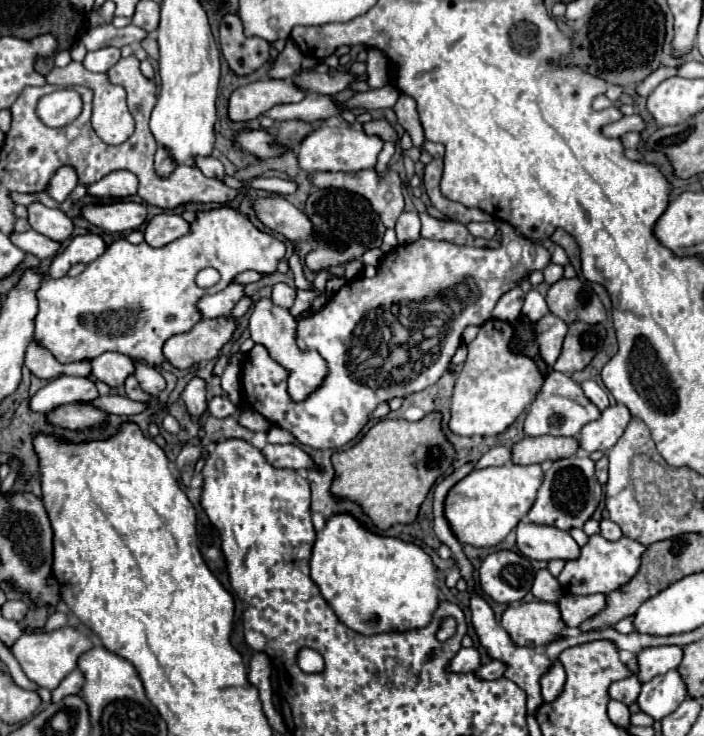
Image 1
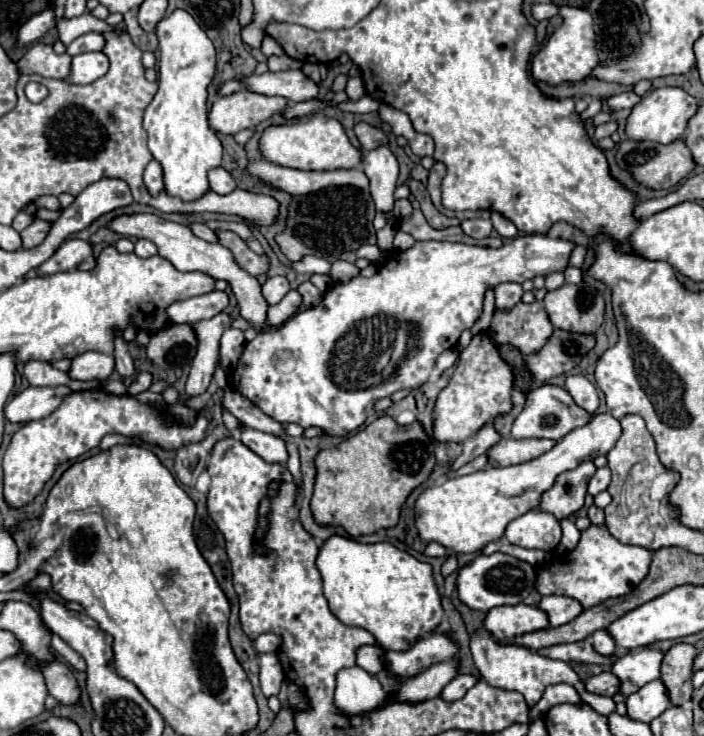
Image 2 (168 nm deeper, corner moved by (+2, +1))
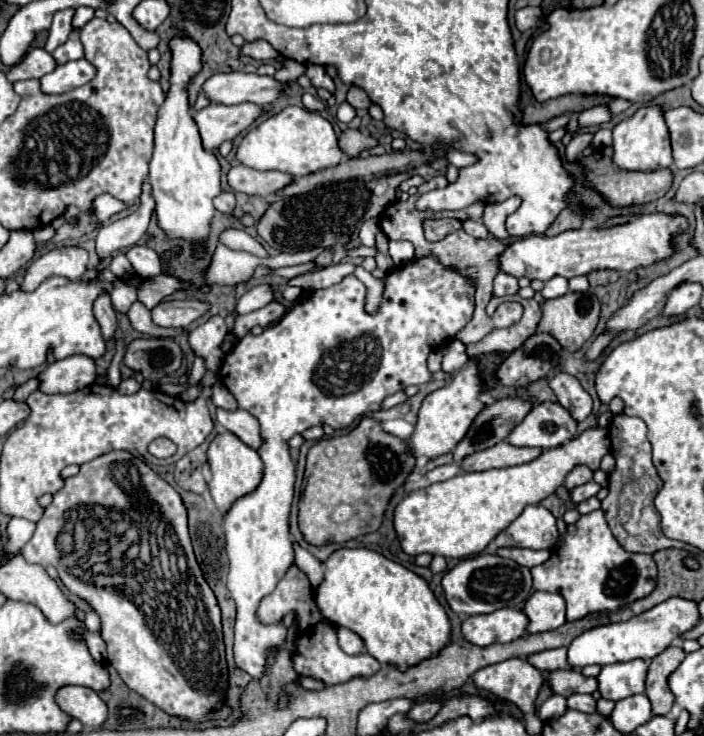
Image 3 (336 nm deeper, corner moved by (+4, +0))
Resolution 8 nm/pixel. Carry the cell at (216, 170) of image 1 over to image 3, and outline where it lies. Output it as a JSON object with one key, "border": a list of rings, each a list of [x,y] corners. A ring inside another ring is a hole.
{"border":[[[229,191],[229,193],[221,193],[217,199],[213,199],[213,205],[217,211],[233,217],[231,213],[235,211],[235,195]]]}

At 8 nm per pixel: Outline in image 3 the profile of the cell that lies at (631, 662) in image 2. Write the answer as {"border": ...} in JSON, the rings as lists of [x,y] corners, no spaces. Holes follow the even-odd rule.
{"border":[[[633,659],[629,663],[613,663],[613,667],[601,667],[597,675],[597,691],[603,699],[621,701],[625,697],[645,691],[645,671],[647,663]]]}

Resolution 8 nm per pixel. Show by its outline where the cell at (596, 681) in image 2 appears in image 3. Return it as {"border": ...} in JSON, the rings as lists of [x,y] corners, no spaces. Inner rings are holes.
{"border":[[[567,669],[567,671],[553,671],[547,677],[547,683],[553,693],[559,695],[573,695],[573,693],[593,693],[597,689],[595,677],[583,677],[579,671]]]}

